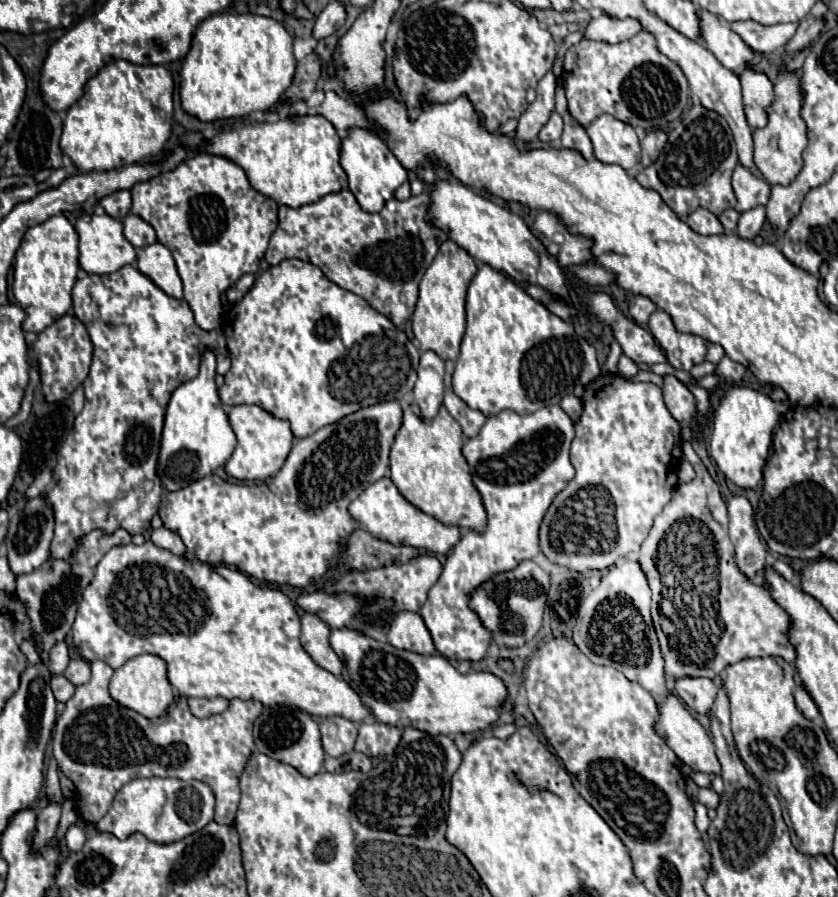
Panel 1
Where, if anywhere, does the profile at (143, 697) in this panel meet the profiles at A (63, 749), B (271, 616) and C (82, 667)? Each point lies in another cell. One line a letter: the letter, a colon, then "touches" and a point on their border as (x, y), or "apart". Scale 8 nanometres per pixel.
A: touches (133, 709)
B: touches (161, 659)
C: apart

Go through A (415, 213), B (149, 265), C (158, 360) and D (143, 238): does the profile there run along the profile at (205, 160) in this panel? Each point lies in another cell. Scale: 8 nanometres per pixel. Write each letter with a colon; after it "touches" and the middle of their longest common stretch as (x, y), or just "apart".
A: touches (272, 233)
B: touches (175, 265)
C: touches (195, 318)
D: touches (147, 223)

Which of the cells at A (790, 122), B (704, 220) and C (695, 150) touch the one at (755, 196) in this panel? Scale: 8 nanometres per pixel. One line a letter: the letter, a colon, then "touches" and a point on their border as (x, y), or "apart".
A: touches (764, 179)
B: apart
C: touches (731, 185)

